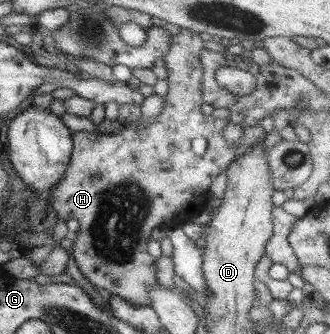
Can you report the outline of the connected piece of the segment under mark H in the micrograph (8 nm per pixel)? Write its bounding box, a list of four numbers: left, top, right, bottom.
[45,29,268,306]

